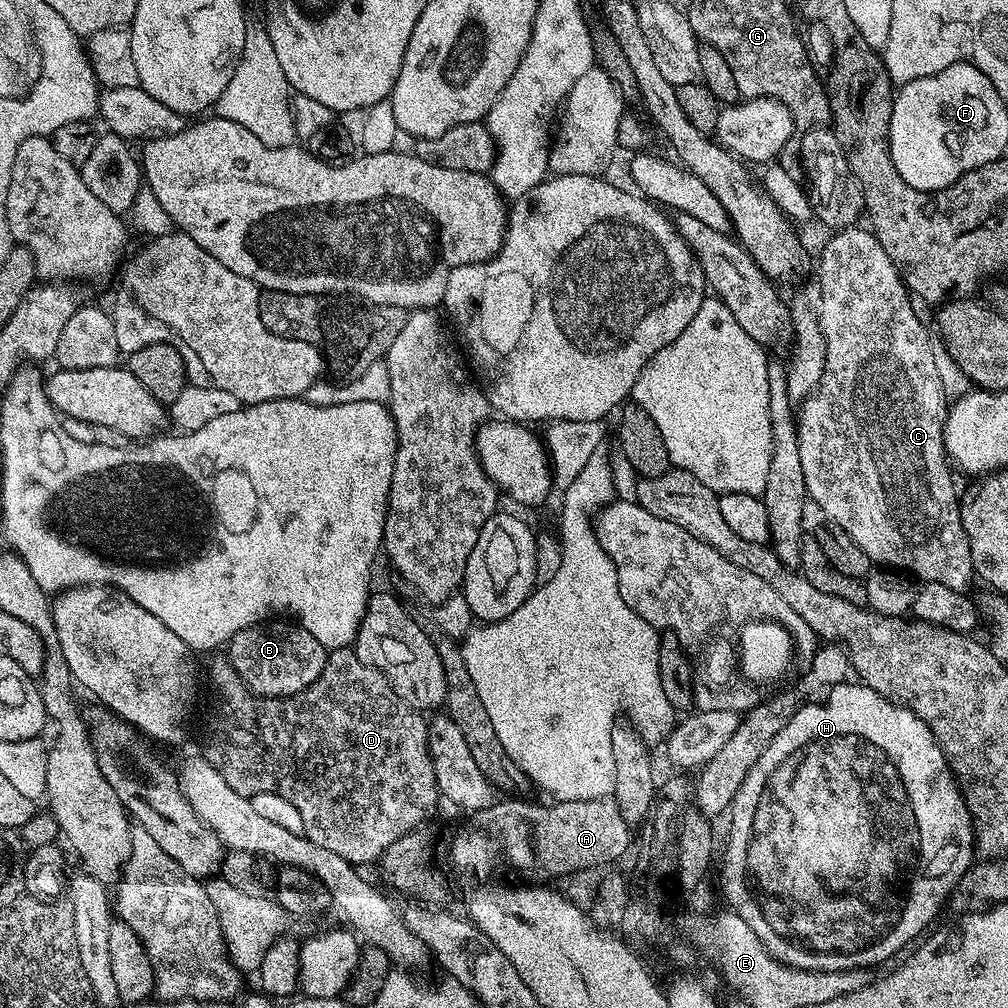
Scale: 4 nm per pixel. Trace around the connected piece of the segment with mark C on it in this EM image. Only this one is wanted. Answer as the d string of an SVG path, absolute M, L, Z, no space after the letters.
M853 226L836 230L824 244L820 252L820 277L818 283L822 290L822 306L820 321L822 334L826 338L826 366L820 379L820 385L811 392L798 408L798 455L802 458L802 474L806 474L806 490L808 499L817 504L825 512L827 519L833 524L842 526L862 550L866 550L873 565L887 566L892 570L903 570L913 577L921 576L924 582L942 582L942 586L950 586L959 592L965 591L968 583L974 580L972 559L970 558L970 542L966 538L966 530L960 517L960 498L958 487L952 481L953 469L950 467L948 453L944 450L944 423L948 417L950 396L944 393L944 380L940 377L940 368L936 365L936 352L932 349L932 340L916 313L917 305L910 295L900 272L890 262L890 254L882 250L882 242L867 227Z

